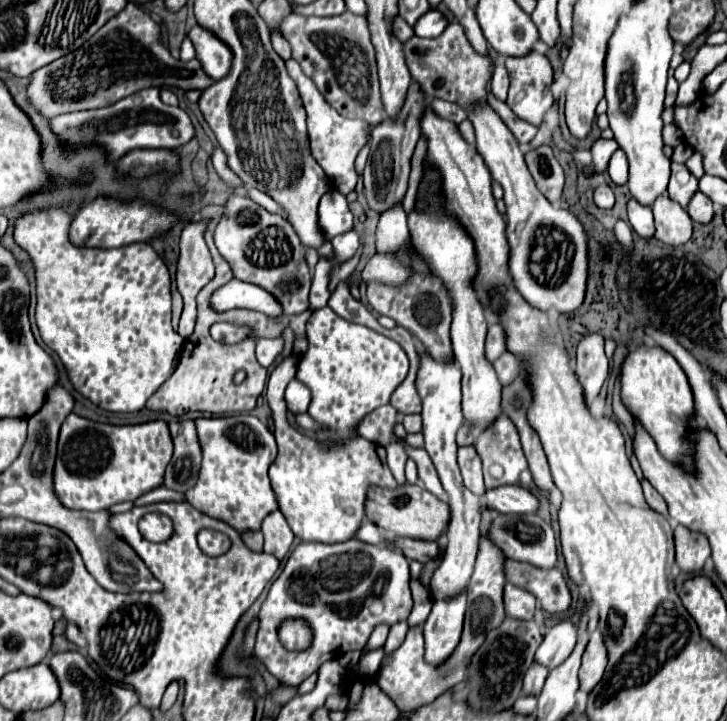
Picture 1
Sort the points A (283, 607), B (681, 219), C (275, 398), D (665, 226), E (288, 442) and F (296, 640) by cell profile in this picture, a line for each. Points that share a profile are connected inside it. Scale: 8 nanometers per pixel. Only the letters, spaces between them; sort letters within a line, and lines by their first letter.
A
B D
C E
F

